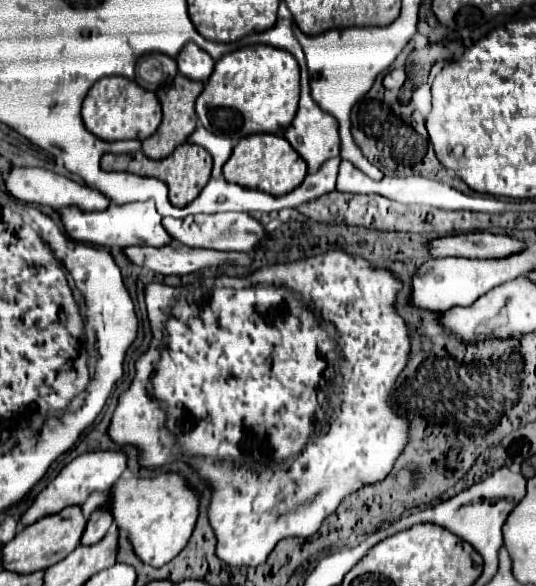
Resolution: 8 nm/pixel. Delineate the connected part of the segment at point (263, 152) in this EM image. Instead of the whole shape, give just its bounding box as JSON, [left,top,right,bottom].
[224,134,306,196]

